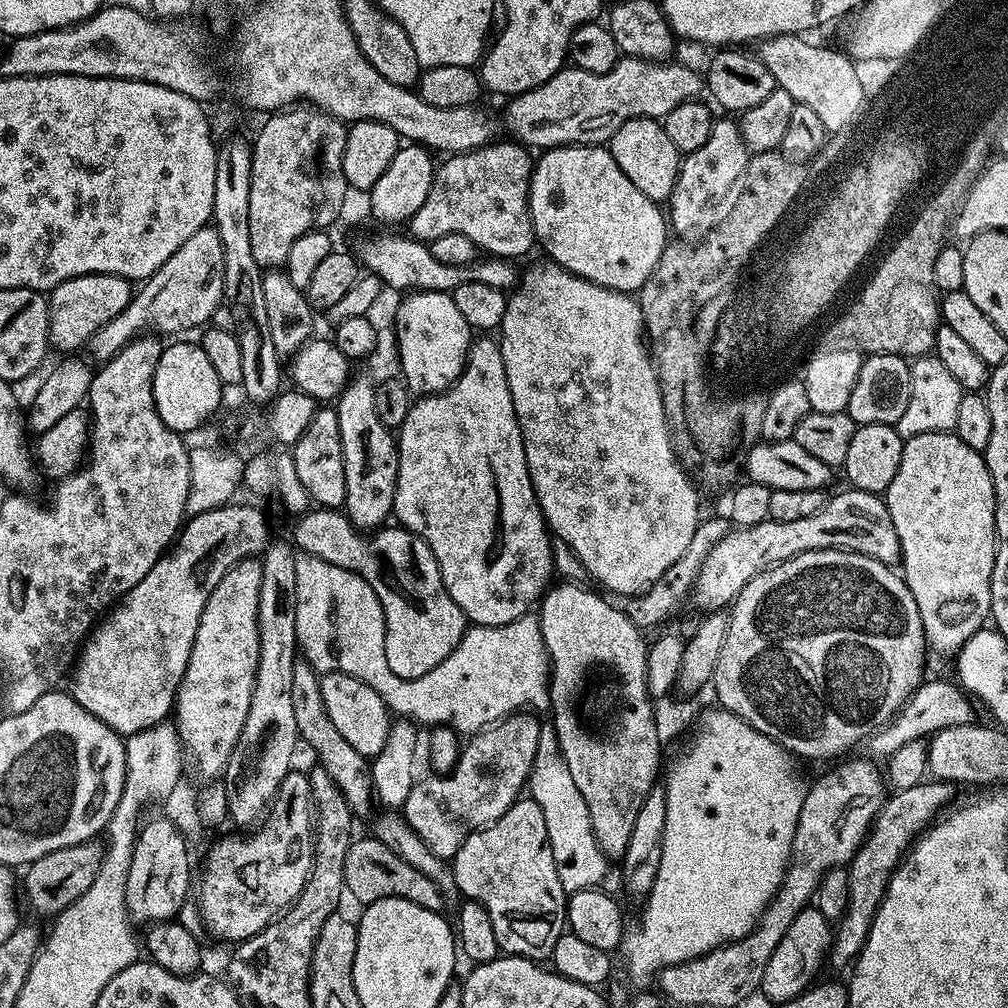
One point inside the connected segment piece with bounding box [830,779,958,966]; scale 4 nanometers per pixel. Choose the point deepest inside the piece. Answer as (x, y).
(904, 815)

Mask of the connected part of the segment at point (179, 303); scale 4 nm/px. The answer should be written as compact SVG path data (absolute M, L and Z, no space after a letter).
M206 226L198 230L198 234L190 234L190 238L186 238L186 242L182 242L182 246L178 246L178 250L174 250L174 254L166 258L166 262L162 262L160 269L149 280L139 285L138 291L126 306L126 310L110 318L106 326L99 328L89 338L86 345L86 352L89 352L87 355L96 362L110 360L130 341L135 340L137 336L145 335L146 330L152 334L161 334L160 332L188 332L191 328L203 329L211 321L214 310L218 310L218 306L225 303L225 278L226 254L222 254L222 238L218 238L215 227Z

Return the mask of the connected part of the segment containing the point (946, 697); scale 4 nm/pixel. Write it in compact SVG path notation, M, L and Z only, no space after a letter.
M928 678L920 683L912 691L911 698L902 705L900 711L884 727L879 728L868 737L866 747L873 752L871 755L887 758L890 754L894 754L894 750L906 746L906 742L930 738L946 726L962 726L963 724L973 723L973 701L968 693L960 687L959 683L949 680L931 680L931 678Z

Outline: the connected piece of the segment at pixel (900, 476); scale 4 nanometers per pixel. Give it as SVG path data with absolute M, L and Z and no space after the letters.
M955 431L909 436L904 441L902 462L898 462L898 474L894 474L894 482L890 482L883 497L884 505L890 510L890 522L894 522L894 530L898 530L902 575L910 594L914 594L914 602L918 602L918 614L922 618L925 645L931 651L933 649L942 656L953 657L979 628L985 627L992 610L990 582L996 561L996 499L994 498L994 482L990 478L990 470L986 466L983 455L970 450L970 446L966 446L966 442L962 442L962 438L958 438Z

